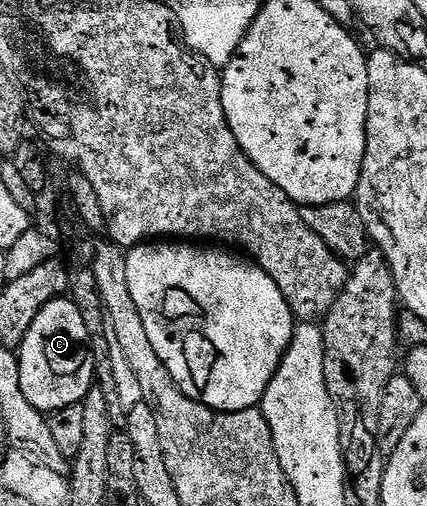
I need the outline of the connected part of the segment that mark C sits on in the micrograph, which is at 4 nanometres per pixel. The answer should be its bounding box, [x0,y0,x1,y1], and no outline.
[19,297,99,413]

